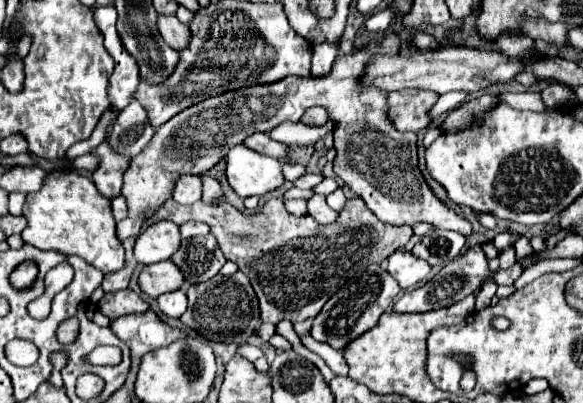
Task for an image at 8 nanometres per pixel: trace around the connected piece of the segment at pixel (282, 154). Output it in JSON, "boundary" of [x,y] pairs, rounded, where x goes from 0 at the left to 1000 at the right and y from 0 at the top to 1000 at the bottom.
{"boundary":[[[439,328],[432,337],[425,337],[419,347],[419,362],[436,372],[436,377],[446,377],[453,387],[467,387],[467,392],[477,392],[477,397],[494,397],[494,367],[467,342],[460,342],[456,328]]]}

